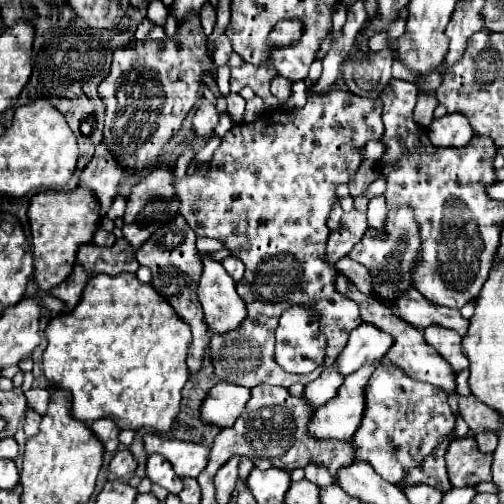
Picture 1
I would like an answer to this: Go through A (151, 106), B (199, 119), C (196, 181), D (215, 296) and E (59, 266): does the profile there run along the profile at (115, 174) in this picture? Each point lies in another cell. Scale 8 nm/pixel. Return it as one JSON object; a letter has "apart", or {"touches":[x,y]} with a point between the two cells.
{"A":{"touches":[113,154]},"B":"apart","C":"apart","D":"apart","E":{"touches":[96,197]}}

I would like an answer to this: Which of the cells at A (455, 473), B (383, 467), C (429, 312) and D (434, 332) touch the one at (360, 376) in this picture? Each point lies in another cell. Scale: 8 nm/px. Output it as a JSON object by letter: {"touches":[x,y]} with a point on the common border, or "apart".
{"A":"apart","B":{"touches":[365,398]},"C":"apart","D":"apart"}

